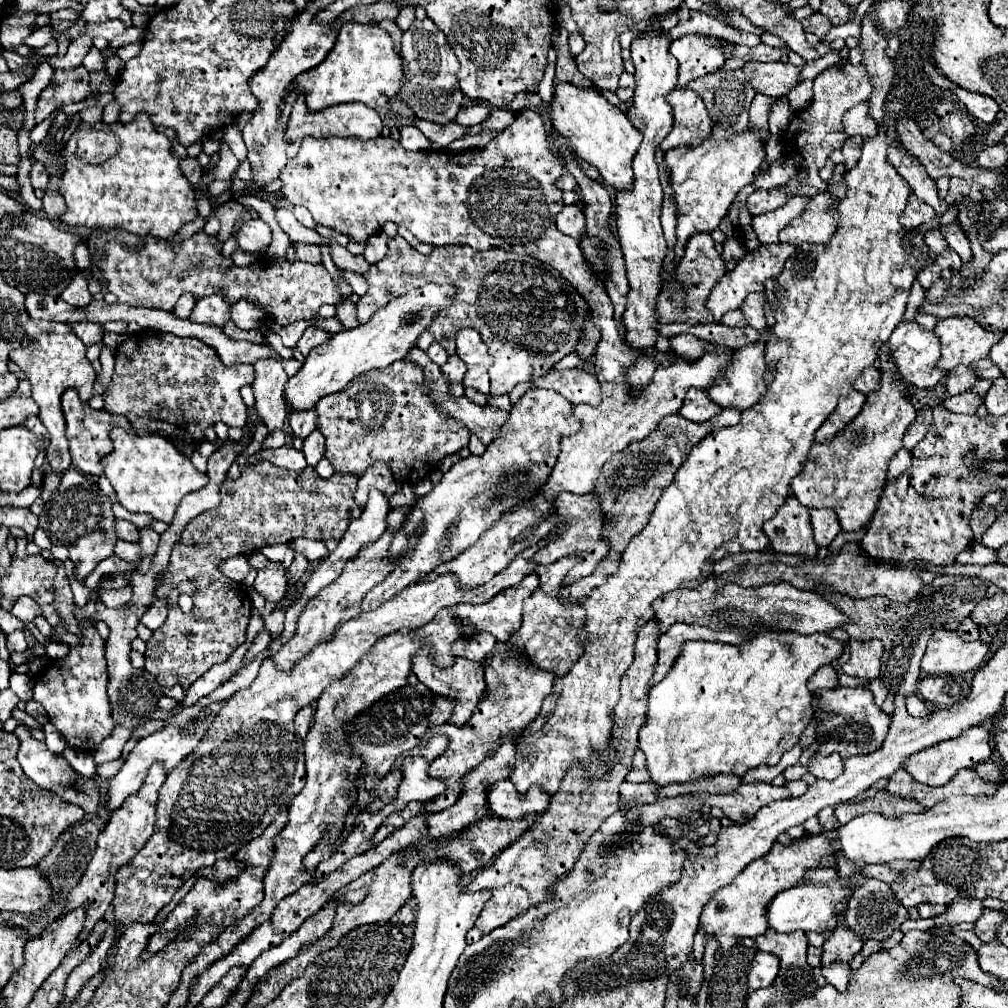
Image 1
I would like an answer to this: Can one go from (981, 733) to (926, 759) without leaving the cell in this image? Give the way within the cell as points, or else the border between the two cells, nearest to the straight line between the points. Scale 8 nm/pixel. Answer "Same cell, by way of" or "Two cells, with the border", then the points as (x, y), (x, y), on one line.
Same cell, by way of (954, 750)

